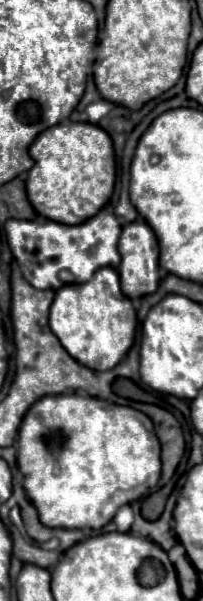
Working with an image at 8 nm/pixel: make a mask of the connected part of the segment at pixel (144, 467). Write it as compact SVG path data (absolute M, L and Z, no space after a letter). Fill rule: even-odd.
M57 394L57 396L45 396L41 400L37 400L25 414L21 430L19 430L19 440L17 440L17 466L23 474L23 486L27 490L29 500L33 502L33 506L39 512L39 518L45 526L61 526L61 528L103 528L117 512L119 506L129 504L133 500L139 500L141 496L145 496L159 480L161 476L161 460L159 460L159 440L155 436L153 430L153 422L149 420L149 416L145 416L143 412L129 408L129 406L117 406L99 398L85 398L79 394Z

